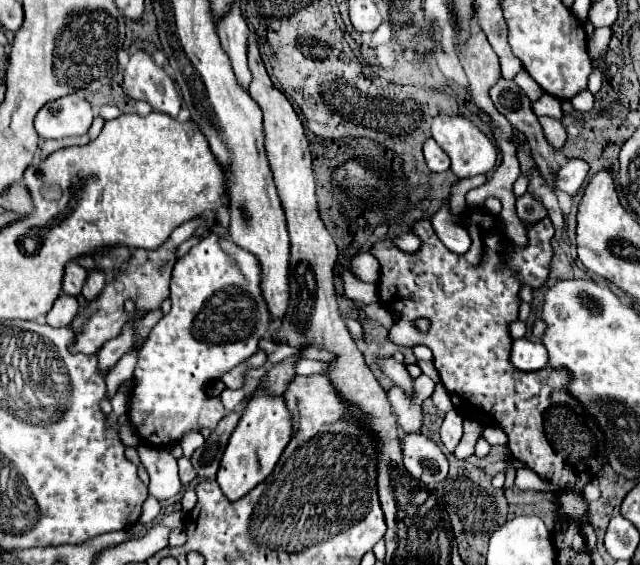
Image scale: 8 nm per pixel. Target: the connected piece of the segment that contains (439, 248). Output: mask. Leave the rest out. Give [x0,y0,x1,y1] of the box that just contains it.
[371,209,595,519]

